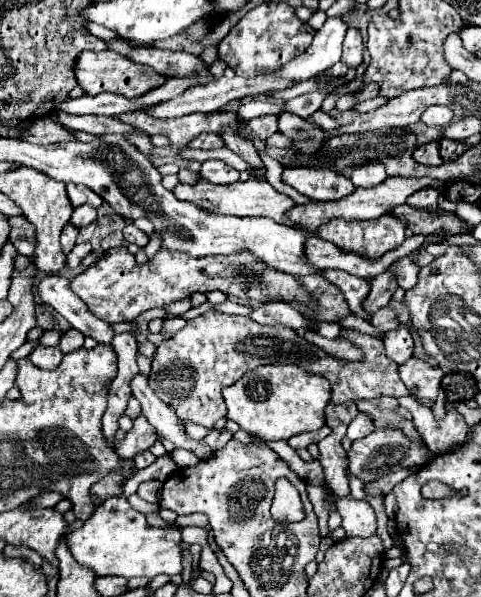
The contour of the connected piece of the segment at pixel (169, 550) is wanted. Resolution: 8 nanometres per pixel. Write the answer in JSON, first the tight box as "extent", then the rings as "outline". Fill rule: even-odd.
{"extent":[67,457,183,579],"outline":[[[159,457],[153,465],[139,469],[133,473],[133,477],[125,483],[125,497],[115,497],[105,501],[95,509],[95,513],[85,521],[85,525],[73,533],[67,535],[69,549],[73,557],[95,571],[95,575],[119,575],[125,579],[131,577],[147,577],[153,579],[157,575],[179,575],[183,571],[181,565],[181,529],[179,527],[151,527],[145,521],[145,515],[135,511],[127,497],[137,491],[137,487],[143,481],[149,481],[153,477],[171,477],[171,473],[177,469],[171,457]]]}

